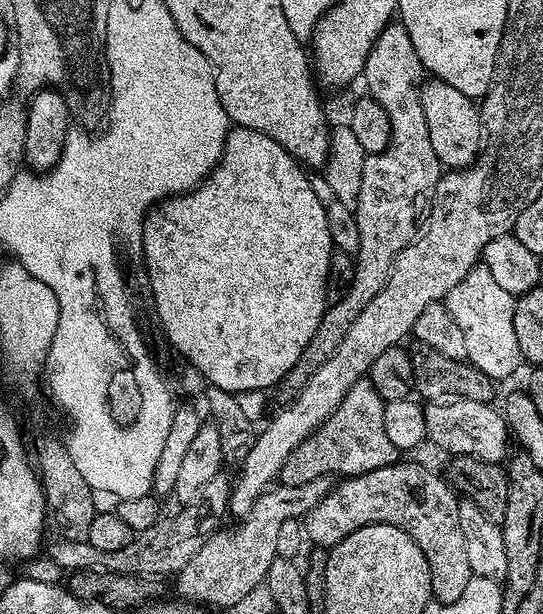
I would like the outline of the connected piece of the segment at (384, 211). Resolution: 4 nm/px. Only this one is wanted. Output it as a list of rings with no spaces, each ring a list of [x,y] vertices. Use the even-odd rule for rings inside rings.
[[[380,33],[366,59],[363,82],[365,81],[367,85],[366,92],[368,96],[373,97],[387,111],[390,127],[389,143],[388,147],[383,151],[368,154],[363,163],[361,190],[359,192],[358,204],[354,209],[354,216],[359,228],[359,245],[353,257],[352,285],[348,289],[347,295],[339,303],[329,305],[326,308],[323,319],[320,320],[319,327],[316,328],[315,335],[312,336],[311,343],[305,349],[300,363],[289,373],[287,378],[288,384],[291,383],[293,385],[292,388],[295,389],[304,385],[310,374],[334,353],[338,344],[342,342],[344,335],[347,335],[347,331],[351,329],[351,324],[358,317],[359,311],[363,311],[363,307],[383,289],[387,277],[393,269],[394,260],[399,255],[399,251],[405,249],[416,238],[419,231],[419,222],[432,206],[434,191],[437,189],[438,179],[443,172],[442,163],[438,156],[435,155],[434,148],[431,146],[430,132],[427,131],[427,123],[422,107],[420,87],[423,83],[425,70],[415,52],[415,47],[411,44],[411,37],[399,39],[399,41],[405,41],[407,47],[395,45],[393,49],[389,49],[389,45],[385,41],[385,33]]]

